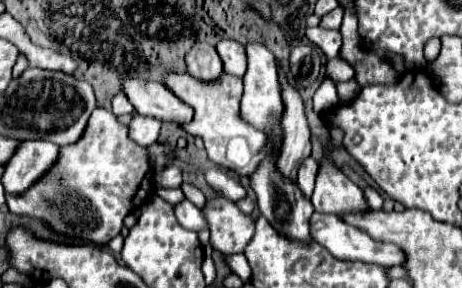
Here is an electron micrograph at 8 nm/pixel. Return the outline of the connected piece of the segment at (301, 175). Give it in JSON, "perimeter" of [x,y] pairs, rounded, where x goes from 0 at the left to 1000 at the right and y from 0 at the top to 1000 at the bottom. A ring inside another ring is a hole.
{"perimeter":[[[680,545],[658,552],[645,587],[645,649],[654,656],[654,670],[662,670],[662,684],[671,684],[680,663],[684,608],[688,608],[688,559]]]}

